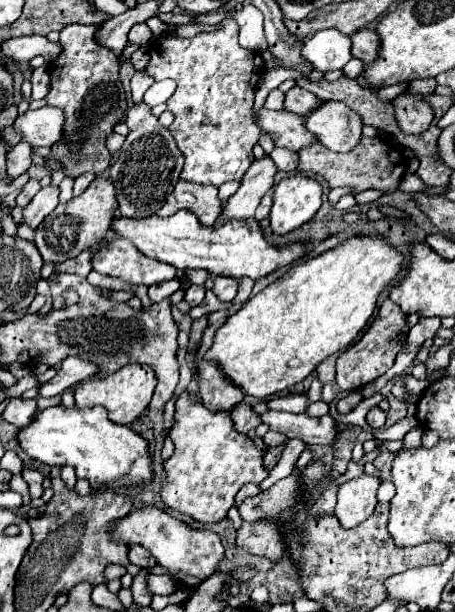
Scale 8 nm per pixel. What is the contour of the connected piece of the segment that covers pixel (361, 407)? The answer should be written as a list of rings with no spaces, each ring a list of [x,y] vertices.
[[[375,394],[371,398],[364,399],[360,402],[360,404],[355,408],[355,410],[351,411],[349,414],[339,414],[336,401],[333,400],[329,404],[329,414],[331,414],[332,418],[341,424],[354,424],[358,425],[362,428],[363,431],[369,431],[373,433],[373,429],[366,422],[367,412],[374,406],[377,406],[381,400],[385,398],[382,394]]]

